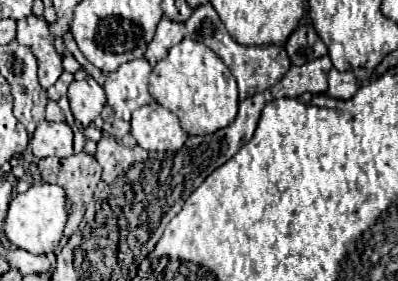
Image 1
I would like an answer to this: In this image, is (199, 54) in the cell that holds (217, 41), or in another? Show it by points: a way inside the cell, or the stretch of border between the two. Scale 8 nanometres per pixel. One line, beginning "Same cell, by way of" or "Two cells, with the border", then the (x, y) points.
Two cells, with the border (188, 38), (204, 43), (225, 62), (225, 65), (231, 70), (237, 82), (239, 100), (241, 101)

